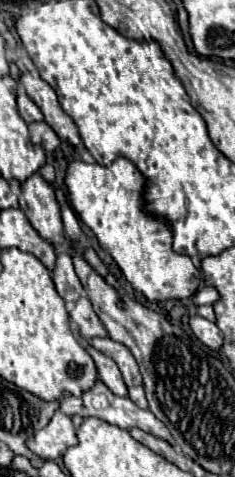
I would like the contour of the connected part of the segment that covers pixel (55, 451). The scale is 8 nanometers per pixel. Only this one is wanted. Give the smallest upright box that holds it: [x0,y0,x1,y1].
[27,410,77,460]

